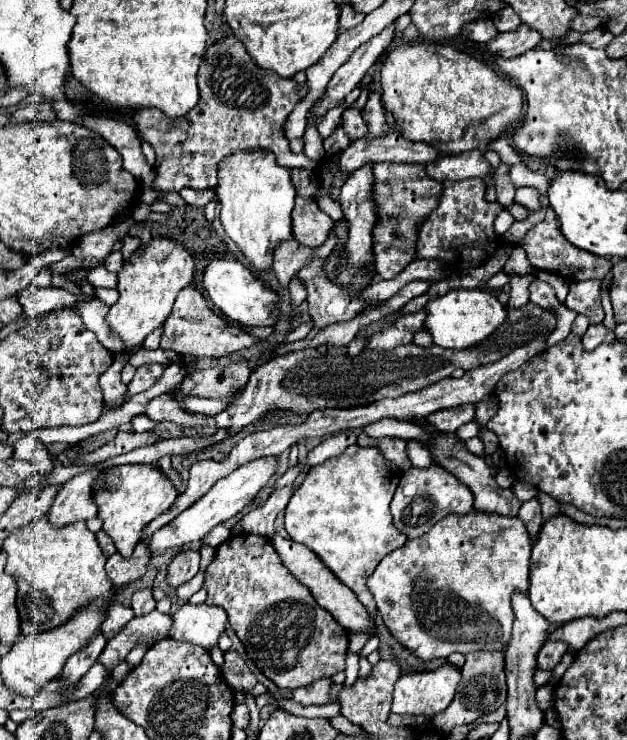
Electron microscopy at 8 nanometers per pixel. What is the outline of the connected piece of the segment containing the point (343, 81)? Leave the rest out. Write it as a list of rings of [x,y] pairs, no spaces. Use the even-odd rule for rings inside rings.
[[[396,23],[388,25],[382,33],[374,35],[370,41],[362,43],[352,55],[350,59],[334,73],[334,77],[330,79],[328,87],[326,87],[326,97],[320,103],[318,111],[316,111],[316,119],[320,119],[328,109],[336,107],[338,101],[342,101],[366,75],[366,71],[378,61],[378,57],[390,47],[392,39],[396,33]]]

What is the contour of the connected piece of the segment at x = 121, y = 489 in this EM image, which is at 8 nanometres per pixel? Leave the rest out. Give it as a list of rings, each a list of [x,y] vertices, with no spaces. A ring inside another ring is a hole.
[[[120,465],[104,471],[104,487],[100,489],[100,477],[94,485],[92,499],[98,505],[98,517],[102,519],[102,529],[114,541],[116,551],[122,557],[130,557],[136,543],[142,539],[144,527],[170,509],[178,491],[172,481],[156,465]]]

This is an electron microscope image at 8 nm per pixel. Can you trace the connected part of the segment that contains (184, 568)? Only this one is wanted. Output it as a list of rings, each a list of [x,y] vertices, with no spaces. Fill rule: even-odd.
[[[194,549],[180,551],[168,565],[168,583],[172,587],[178,587],[190,581],[198,573],[198,565],[200,565],[200,551]]]

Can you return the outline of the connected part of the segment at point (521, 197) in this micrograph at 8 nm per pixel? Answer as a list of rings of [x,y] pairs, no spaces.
[[[518,187],[514,201],[520,203],[520,205],[524,205],[528,211],[538,211],[542,207],[540,201],[538,201],[538,197],[540,195],[538,195],[536,189],[532,189],[532,187]]]

